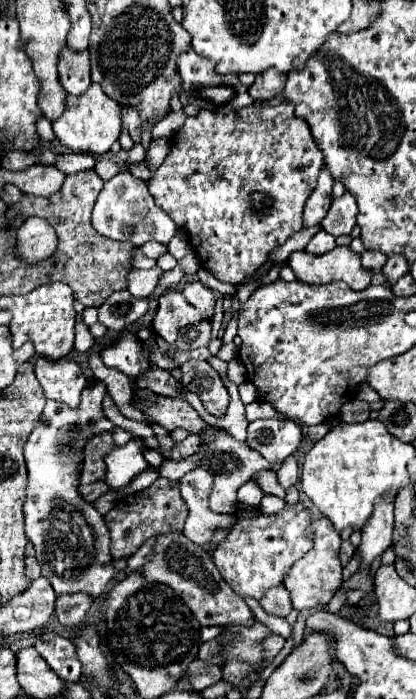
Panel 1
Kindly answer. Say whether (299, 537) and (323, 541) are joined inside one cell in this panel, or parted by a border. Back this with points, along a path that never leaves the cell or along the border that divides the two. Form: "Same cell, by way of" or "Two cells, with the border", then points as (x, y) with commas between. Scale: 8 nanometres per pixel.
Two cells, with the border (283, 583), (284, 576), (288, 573), (290, 566), (312, 549), (313, 534), (308, 526), (313, 515)

